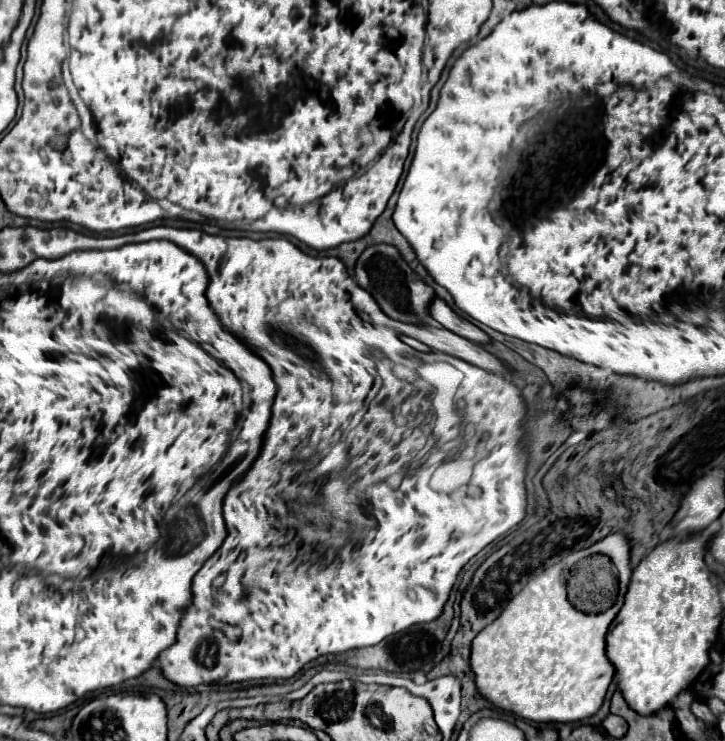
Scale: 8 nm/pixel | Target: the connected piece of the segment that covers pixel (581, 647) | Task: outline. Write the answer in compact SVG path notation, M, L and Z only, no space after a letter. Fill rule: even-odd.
M614 532L614 534L608 534L606 538L598 540L596 544L592 544L592 546L588 546L584 550L570 552L562 562L546 568L542 574L532 578L520 590L520 594L516 594L508 602L504 612L492 624L488 624L472 642L470 664L472 664L472 670L476 674L478 692L486 700L490 700L494 706L498 706L502 710L508 710L508 712L514 712L514 714L518 714L522 718L528 718L528 720L534 720L534 722L578 722L578 720L594 716L600 710L600 706L604 702L604 696L608 692L608 686L614 680L616 670L614 670L612 662L606 656L606 632L608 632L610 622L616 618L616 614L620 612L620 608L624 604L624 594L626 594L626 588L628 588L628 582L630 582L630 574L632 574L632 570L630 570L630 542L622 532Z

